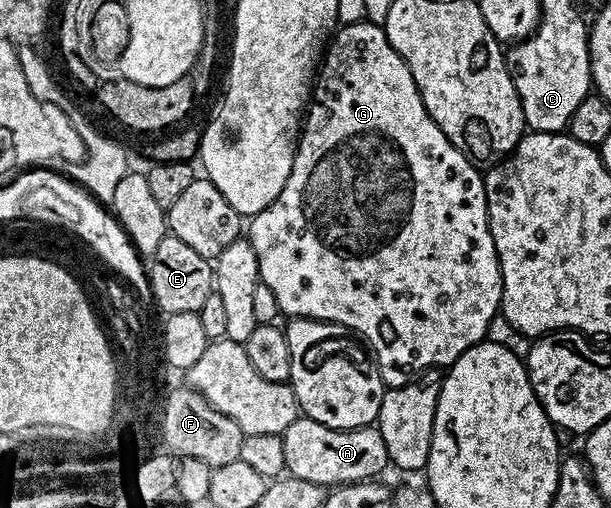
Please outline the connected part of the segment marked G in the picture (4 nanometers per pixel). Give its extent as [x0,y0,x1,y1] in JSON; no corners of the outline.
[247,20,501,371]

